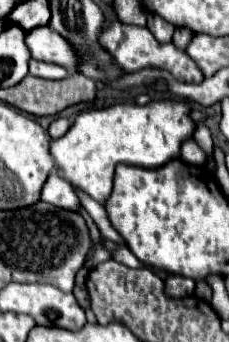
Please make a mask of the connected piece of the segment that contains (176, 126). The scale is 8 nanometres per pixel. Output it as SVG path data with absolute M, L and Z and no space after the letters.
M153 100L145 106L139 104L115 104L111 108L103 110L89 110L81 112L73 126L63 134L61 138L51 140L51 154L61 168L65 180L81 190L85 190L91 198L97 202L105 202L109 196L109 188L113 186L113 172L117 164L129 164L129 166L143 166L149 170L165 166L169 160L175 160L181 156L181 144L189 138L193 138L195 122L191 120L191 106L185 100Z

